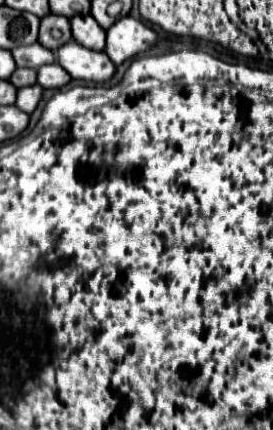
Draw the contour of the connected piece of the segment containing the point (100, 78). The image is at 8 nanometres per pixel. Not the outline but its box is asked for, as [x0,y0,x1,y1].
[57,40,117,82]

